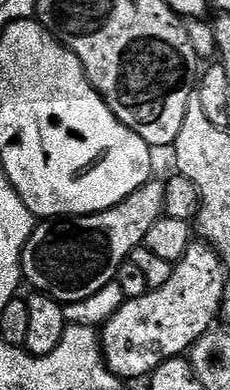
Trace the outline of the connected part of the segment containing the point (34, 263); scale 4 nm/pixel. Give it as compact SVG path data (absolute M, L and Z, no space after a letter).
M152 180L137 188L112 210L96 214L72 216L62 220L43 220L23 249L23 276L32 291L48 294L61 303L89 300L93 292L101 292L105 284L116 281L124 262L130 259L137 247L157 220L165 214L166 185Z

